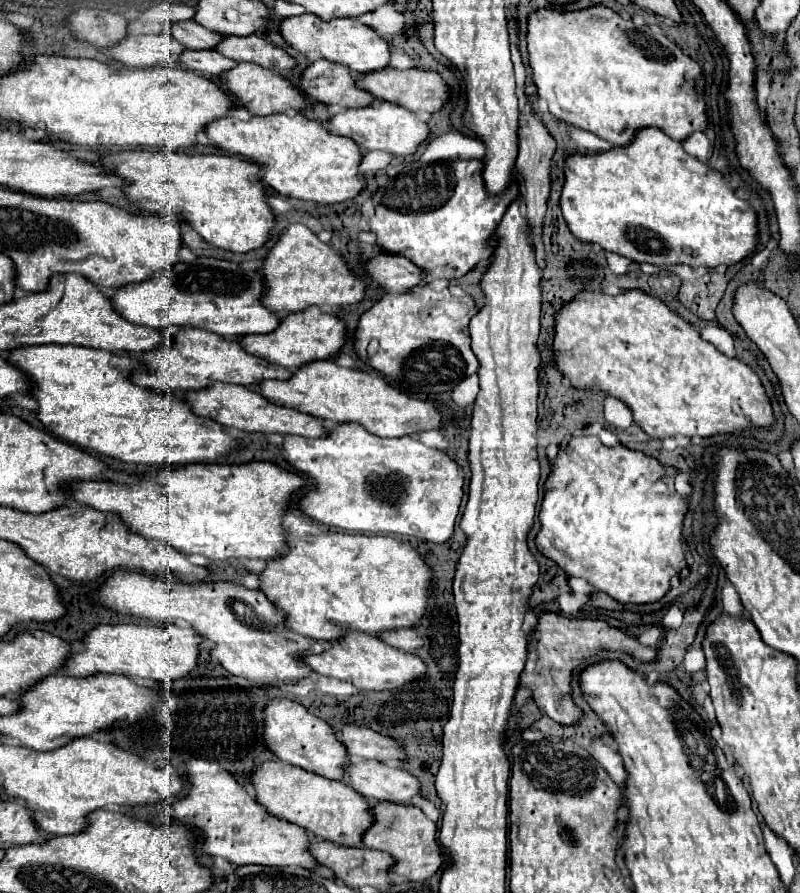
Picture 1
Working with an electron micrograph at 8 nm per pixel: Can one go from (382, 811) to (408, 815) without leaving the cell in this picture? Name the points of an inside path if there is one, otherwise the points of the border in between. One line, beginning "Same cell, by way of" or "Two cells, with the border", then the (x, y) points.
Same cell, by way of (395, 812)

